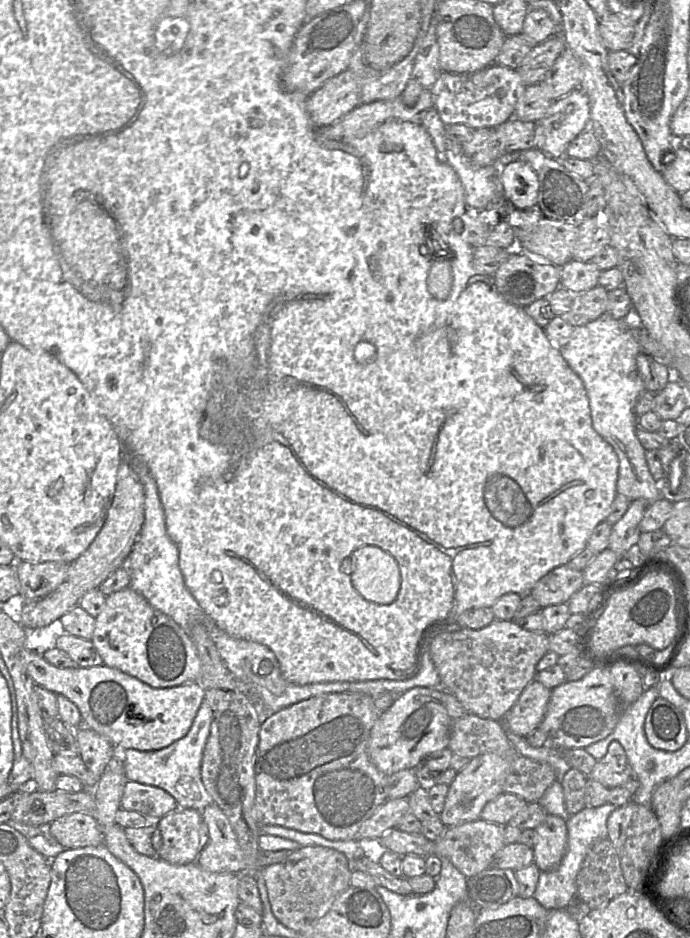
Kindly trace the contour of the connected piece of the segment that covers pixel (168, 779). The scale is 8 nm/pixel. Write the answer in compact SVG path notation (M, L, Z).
M204 700L187 734L170 746L148 752L118 750L123 762L125 781L161 788L174 798L178 808L194 809L201 813L208 805L214 803L205 790L200 775L203 751L210 734L212 719L212 709Z

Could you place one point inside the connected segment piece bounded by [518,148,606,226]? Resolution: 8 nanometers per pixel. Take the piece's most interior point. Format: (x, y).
(563, 195)

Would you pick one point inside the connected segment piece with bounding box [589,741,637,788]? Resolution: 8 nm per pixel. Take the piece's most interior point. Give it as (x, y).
(613, 770)

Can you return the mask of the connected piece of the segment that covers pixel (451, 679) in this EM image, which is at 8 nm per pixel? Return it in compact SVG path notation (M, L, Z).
M495 619L489 626L479 630L460 628L443 631L430 644L430 655L440 677L440 687L456 697L467 713L496 721L510 711L525 687L535 679L536 666L549 651L549 634L527 631L513 620Z

